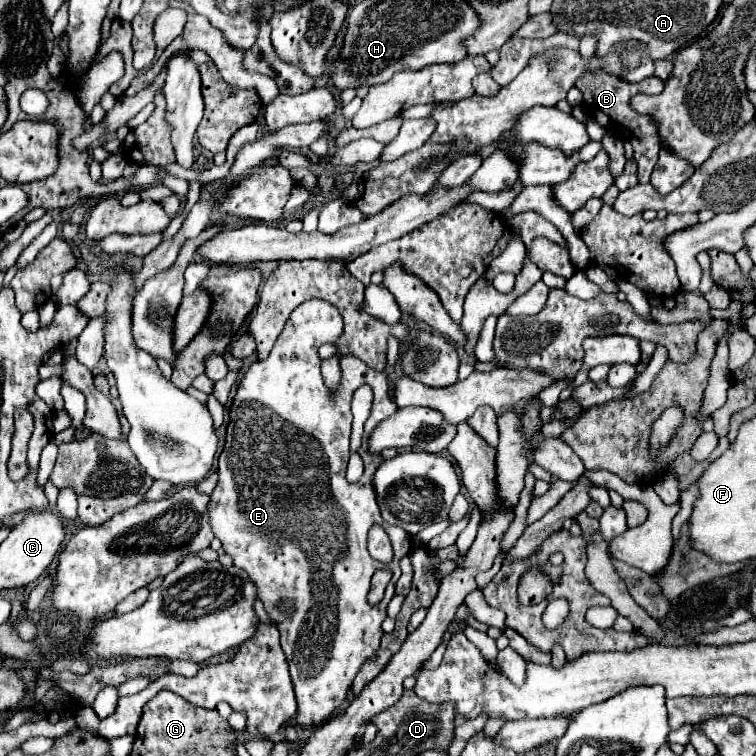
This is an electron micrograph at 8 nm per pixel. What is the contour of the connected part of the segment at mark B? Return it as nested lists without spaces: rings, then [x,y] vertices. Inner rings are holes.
[[[585,74],[585,78],[581,78],[581,82],[577,82],[577,88],[583,92],[583,110],[595,118],[607,132],[615,132],[621,134],[623,138],[627,138],[633,144],[633,158],[637,162],[637,178],[639,184],[649,184],[651,182],[651,172],[657,164],[657,154],[661,148],[661,140],[657,134],[657,122],[651,116],[639,114],[631,108],[631,98],[635,94],[659,94],[663,90],[665,82],[657,76],[649,76],[637,84],[633,82],[625,82],[619,80],[611,74]]]

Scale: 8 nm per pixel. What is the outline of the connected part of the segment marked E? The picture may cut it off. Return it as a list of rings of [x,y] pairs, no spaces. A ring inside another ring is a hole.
[[[307,300],[303,302],[301,306],[295,308],[295,312],[289,316],[283,332],[279,334],[269,358],[265,360],[259,360],[255,364],[251,364],[251,368],[247,370],[247,374],[243,376],[239,388],[237,388],[237,394],[233,398],[233,404],[231,404],[231,410],[229,410],[229,426],[227,426],[227,438],[225,438],[225,448],[219,456],[219,482],[217,482],[217,488],[213,490],[211,494],[211,502],[209,502],[209,514],[211,514],[211,526],[213,526],[213,532],[215,536],[223,542],[223,548],[225,552],[233,558],[233,564],[247,570],[249,578],[253,578],[253,582],[257,582],[257,594],[259,594],[259,600],[265,604],[265,610],[267,614],[271,616],[271,620],[277,622],[277,628],[281,632],[281,646],[283,646],[283,652],[287,656],[287,662],[289,662],[289,670],[291,670],[291,678],[293,678],[293,686],[295,686],[295,696],[297,696],[297,716],[295,716],[295,724],[297,728],[301,730],[309,730],[317,724],[323,724],[331,718],[331,714],[347,700],[347,692],[353,684],[353,678],[357,676],[359,668],[363,666],[365,660],[369,660],[377,648],[379,648],[379,642],[381,642],[381,636],[383,636],[383,628],[381,628],[381,622],[385,620],[387,616],[387,604],[389,600],[393,598],[395,594],[395,582],[399,580],[401,576],[401,568],[399,568],[399,560],[403,556],[407,556],[411,552],[411,536],[405,534],[405,530],[397,528],[397,526],[389,526],[385,524],[385,520],[381,518],[381,512],[379,512],[379,504],[377,504],[377,492],[373,488],[373,476],[377,472],[377,468],[383,464],[383,456],[379,452],[369,452],[369,436],[373,434],[373,430],[377,428],[377,424],[385,418],[389,418],[391,414],[397,412],[397,404],[393,402],[391,398],[391,392],[389,392],[389,380],[387,380],[387,374],[385,372],[377,372],[373,368],[369,368],[365,362],[357,360],[355,356],[343,356],[341,358],[341,382],[335,390],[329,390],[323,382],[323,376],[321,376],[321,358],[317,356],[317,348],[321,346],[321,342],[335,342],[335,338],[341,334],[343,330],[343,322],[341,322],[341,314],[337,312],[337,308],[333,308],[329,302],[325,300]],[[361,384],[369,384],[373,388],[373,394],[375,394],[375,400],[373,400],[373,408],[371,408],[371,416],[367,418],[365,422],[365,434],[363,434],[363,446],[359,450],[361,458],[363,458],[363,464],[365,464],[365,472],[361,476],[359,482],[351,484],[345,480],[345,470],[347,470],[347,462],[349,462],[349,434],[351,434],[351,422],[353,422],[353,414],[351,414],[351,398],[353,398],[353,392],[361,386]],[[373,524],[381,524],[385,528],[385,532],[389,534],[391,538],[391,544],[393,544],[393,550],[395,550],[395,558],[393,562],[377,562],[369,556],[367,552],[367,532]],[[381,568],[387,568],[393,572],[393,578],[385,590],[385,598],[377,604],[377,606],[369,606],[367,604],[367,592],[369,592],[369,580],[373,576],[375,570],[381,570]],[[283,600],[289,600],[293,604],[293,614],[291,616],[285,616],[277,604],[283,602]]]

